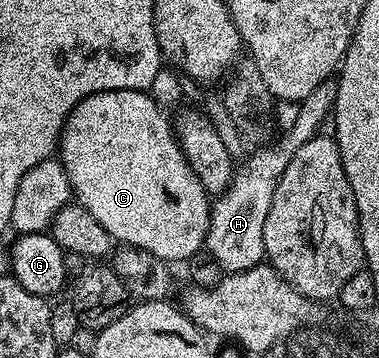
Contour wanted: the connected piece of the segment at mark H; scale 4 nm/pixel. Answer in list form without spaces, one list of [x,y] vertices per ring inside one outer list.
[[[329,78],[319,85],[316,89],[307,95],[307,99],[301,101],[297,113],[296,122],[293,127],[284,130],[276,138],[277,144],[274,143],[256,148],[240,164],[240,167],[234,172],[233,179],[227,188],[227,192],[222,193],[212,202],[209,210],[209,236],[205,238],[205,249],[219,263],[219,267],[226,274],[247,271],[251,267],[262,264],[266,260],[265,244],[263,243],[263,223],[267,219],[267,211],[271,211],[271,199],[275,195],[275,187],[278,186],[279,179],[287,169],[288,163],[295,157],[303,144],[309,142],[311,138],[318,136],[322,130],[321,125],[330,118],[334,107],[335,99],[338,95],[338,85],[334,78]]]

